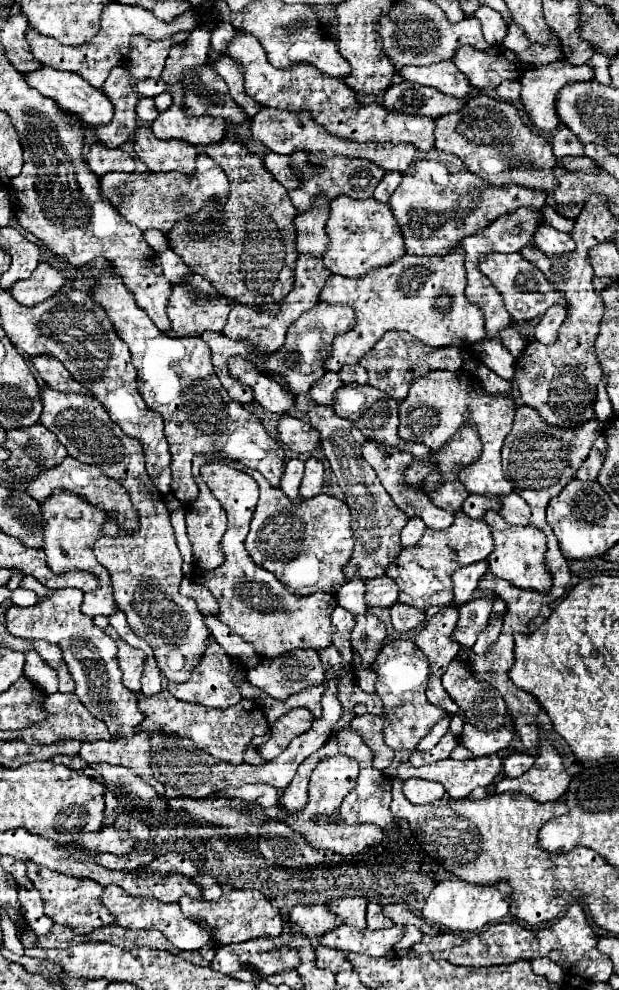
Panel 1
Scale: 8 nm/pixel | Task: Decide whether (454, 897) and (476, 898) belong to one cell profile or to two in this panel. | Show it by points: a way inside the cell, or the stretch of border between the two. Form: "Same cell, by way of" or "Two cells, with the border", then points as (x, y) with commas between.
Same cell, by way of (468, 897)

